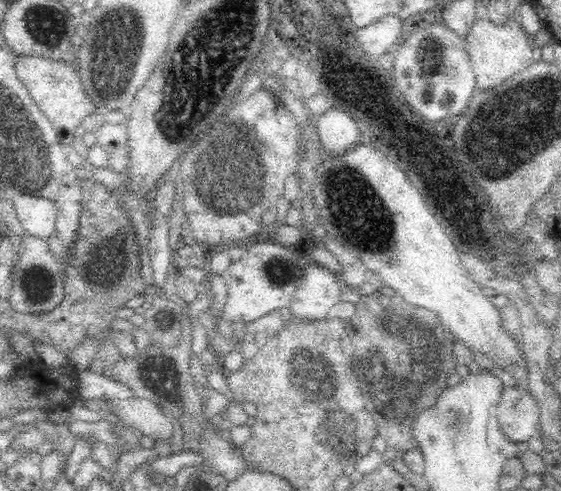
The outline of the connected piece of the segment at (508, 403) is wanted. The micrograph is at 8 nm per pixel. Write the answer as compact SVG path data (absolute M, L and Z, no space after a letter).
M507 386L498 406L498 425L505 438L516 445L527 444L535 437L539 425L539 410L530 393Z

